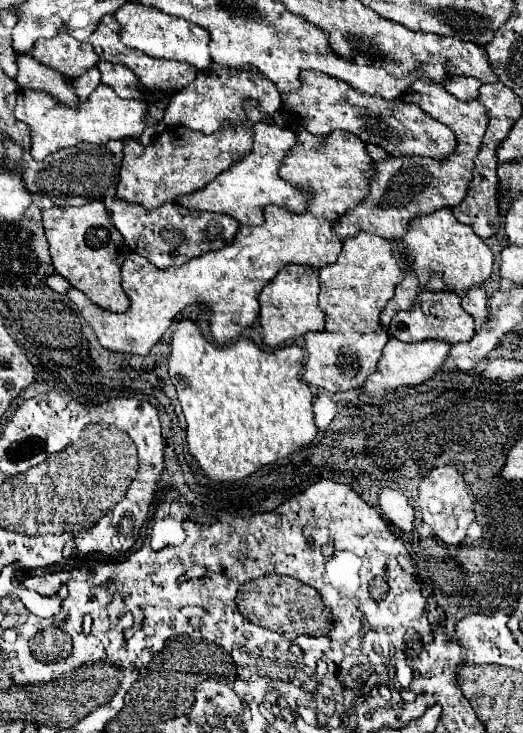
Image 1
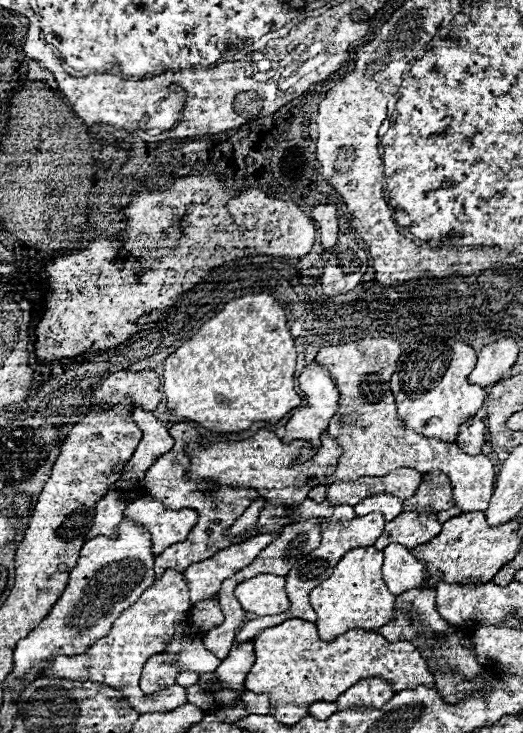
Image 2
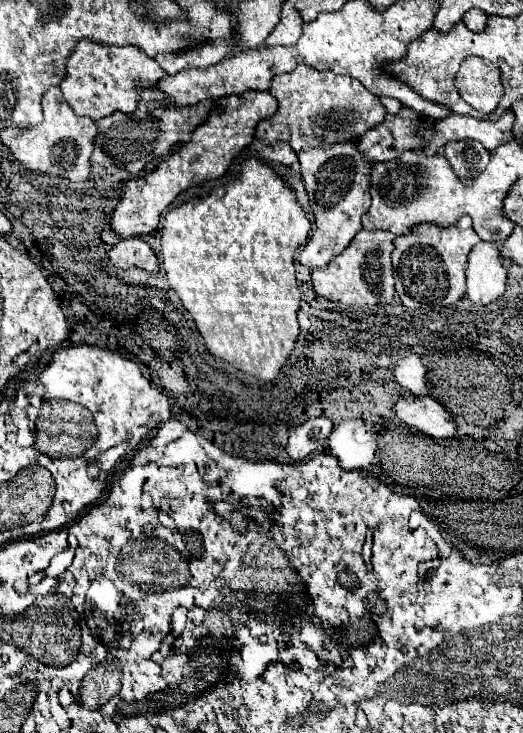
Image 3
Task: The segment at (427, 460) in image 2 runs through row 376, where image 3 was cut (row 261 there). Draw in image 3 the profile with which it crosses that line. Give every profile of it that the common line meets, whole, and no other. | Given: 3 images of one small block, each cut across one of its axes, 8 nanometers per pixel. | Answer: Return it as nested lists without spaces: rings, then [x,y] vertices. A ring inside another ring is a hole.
[[[360,230],[354,240],[350,242],[350,246],[342,252],[342,256],[336,256],[326,268],[322,270],[312,270],[312,286],[314,286],[314,294],[318,302],[334,302],[341,303],[347,311],[364,308],[370,306],[370,312],[376,312],[376,308],[380,306],[388,306],[394,300],[395,282],[394,270],[390,264],[390,254],[394,250],[394,234],[386,232],[386,230]]]

